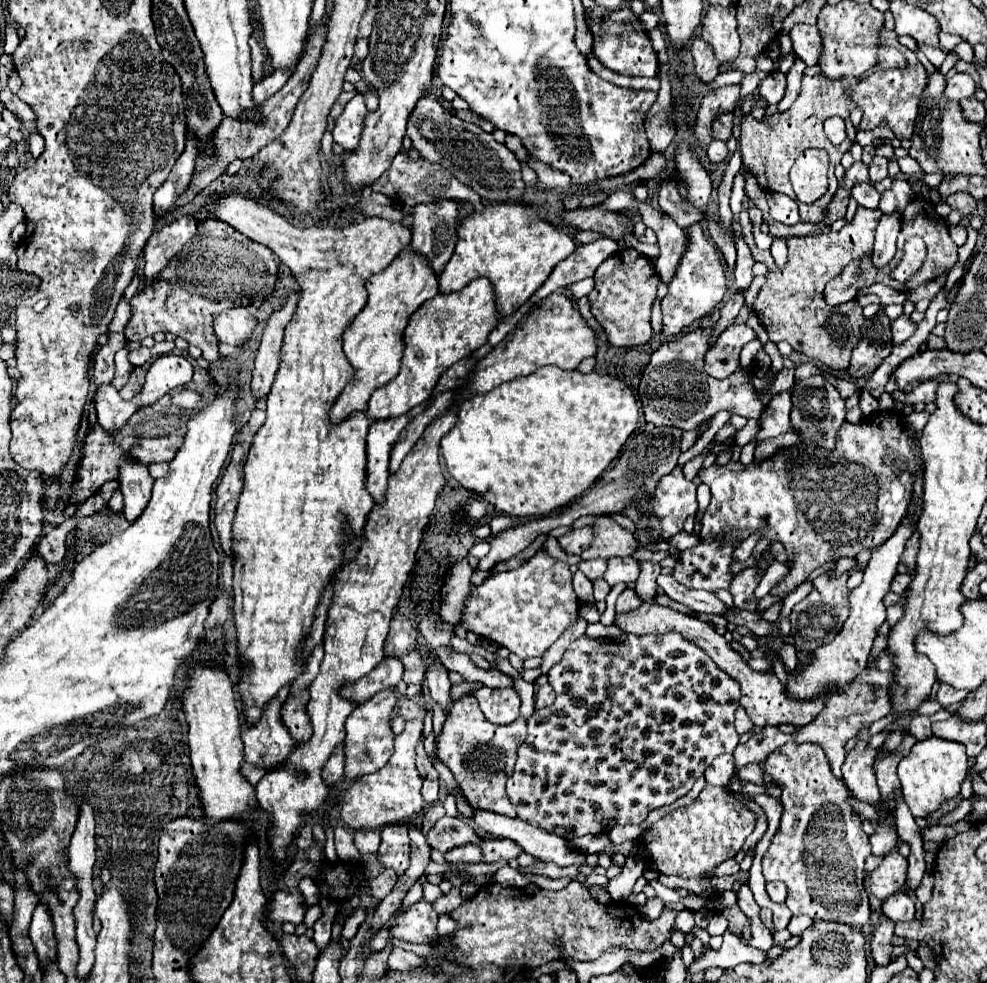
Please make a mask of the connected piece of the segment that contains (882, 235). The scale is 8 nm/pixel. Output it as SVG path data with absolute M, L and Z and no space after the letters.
M891 215L891 217L881 217L875 233L875 247L871 253L871 261L877 269L883 269L889 265L889 261L895 257L895 243L897 235L901 231L901 217Z

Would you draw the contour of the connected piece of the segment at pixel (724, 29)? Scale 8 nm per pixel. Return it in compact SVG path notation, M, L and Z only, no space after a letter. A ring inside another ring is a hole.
M709 7L703 17L701 37L711 45L719 65L731 65L739 57L737 19L731 9Z

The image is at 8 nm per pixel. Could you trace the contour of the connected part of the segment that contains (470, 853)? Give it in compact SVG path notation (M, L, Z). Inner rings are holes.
M461 845L459 849L451 849L445 853L445 859L449 863L483 863L481 847L475 845Z

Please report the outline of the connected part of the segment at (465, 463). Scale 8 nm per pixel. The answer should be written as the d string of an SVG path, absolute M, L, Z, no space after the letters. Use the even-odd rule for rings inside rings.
M551 365L531 375L515 377L485 395L473 395L459 407L459 421L441 439L441 453L451 477L465 489L477 491L497 511L515 517L545 517L587 491L607 465L617 457L623 443L637 429L639 407L631 389L609 375L561 371Z

